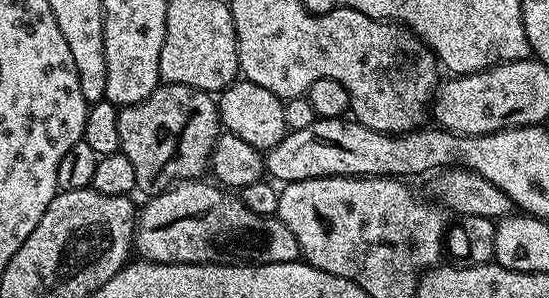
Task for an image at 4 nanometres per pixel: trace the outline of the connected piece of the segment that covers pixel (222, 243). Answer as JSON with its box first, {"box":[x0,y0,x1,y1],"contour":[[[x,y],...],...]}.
{"box":[132,181,299,265],"contour":[[[180,181],[137,210],[132,249],[141,260],[165,265],[271,265],[299,260],[296,235],[277,216],[256,215],[248,211],[241,196],[207,181]]]}

